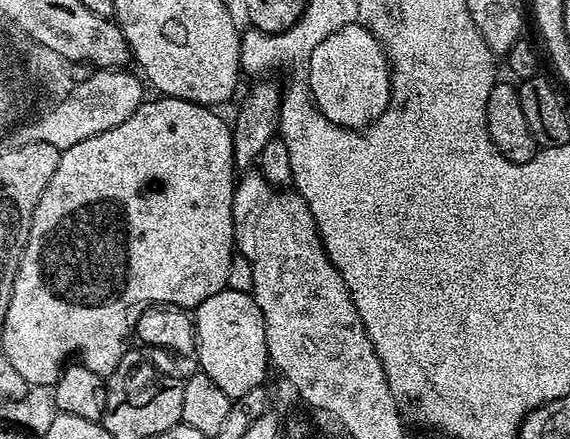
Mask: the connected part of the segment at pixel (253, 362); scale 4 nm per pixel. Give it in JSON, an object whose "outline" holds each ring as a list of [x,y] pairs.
{"outline":[[[223,288],[218,294],[210,294],[206,302],[194,309],[196,325],[196,353],[200,355],[199,371],[210,378],[210,382],[233,398],[261,387],[264,375],[270,372],[266,326],[262,310],[251,292],[239,292]]]}

